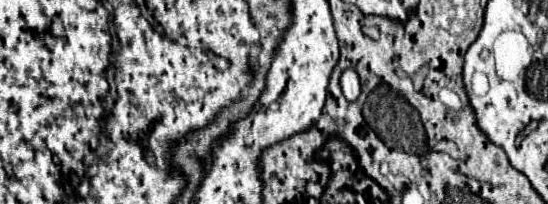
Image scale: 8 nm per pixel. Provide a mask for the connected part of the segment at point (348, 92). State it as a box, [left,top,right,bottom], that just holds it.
[341,70,361,102]

